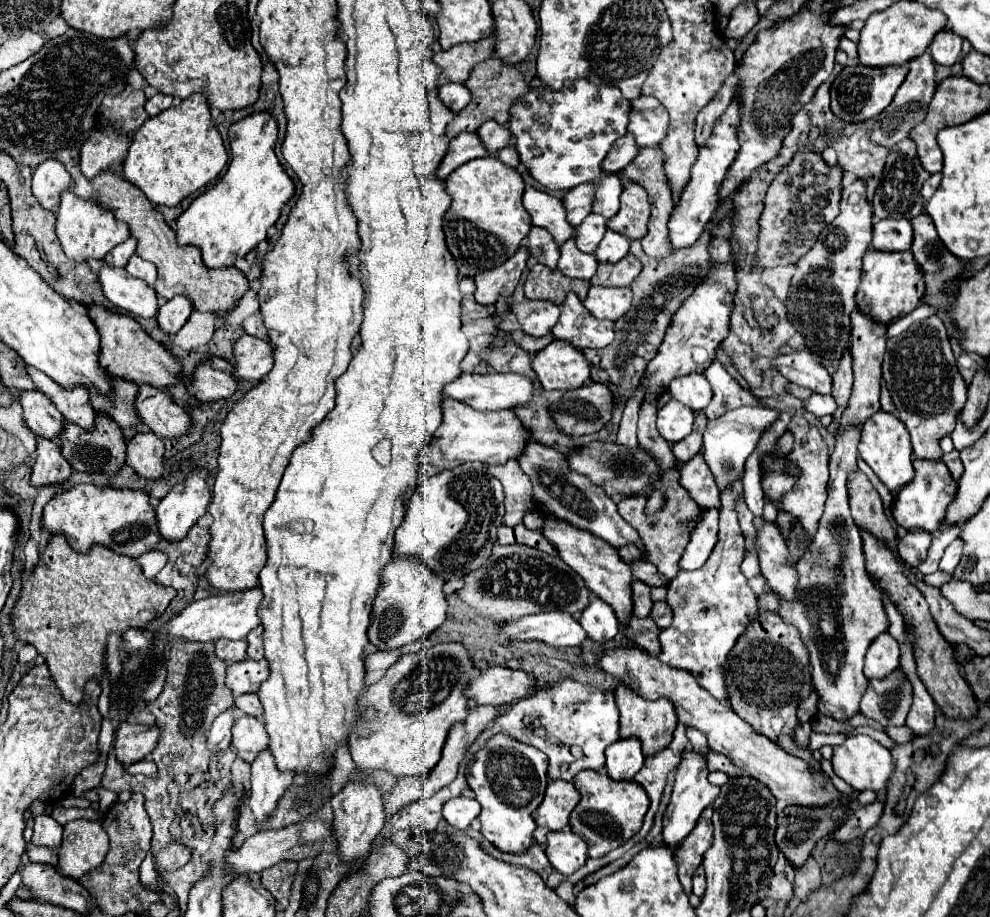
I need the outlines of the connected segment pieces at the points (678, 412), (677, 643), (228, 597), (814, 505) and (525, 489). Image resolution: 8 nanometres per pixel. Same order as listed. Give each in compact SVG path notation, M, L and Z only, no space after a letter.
M668 400L658 410L658 432L668 444L686 438L692 432L692 424L694 412L676 400Z
M742 478L736 480L736 484L732 484L732 488L728 488L728 492L720 492L722 508L720 508L718 544L700 570L680 570L678 576L668 584L666 602L672 606L674 620L666 630L660 632L662 654L658 658L670 666L690 670L694 674L694 678L698 680L698 684L702 688L706 688L716 700L728 700L728 690L724 684L724 664L728 660L732 646L744 634L744 628L748 628L748 624L758 616L758 600L756 600L752 588L748 586L746 576L740 572L740 564L744 560L744 538L742 538L742 532L738 526L738 514L736 514L736 500L740 500L740 498L744 498Z
M250 588L242 592L228 592L228 594L216 594L204 600L192 602L188 608L184 608L178 616L174 616L168 624L160 626L160 630L174 638L186 638L186 640L198 640L198 642L216 642L220 638L226 640L242 640L252 632L252 628L260 626L258 608L262 604L264 594L260 588Z
M794 416L790 426L788 426L790 432L794 432L794 448L790 452L790 460L794 464L798 464L800 468L800 478L798 482L794 484L794 488L784 496L782 500L782 508L784 512L778 514L778 526L780 526L780 532L790 548L790 558L792 560L798 560L802 556L802 552L798 550L798 546L794 542L788 540L788 530L792 526L792 520L798 518L800 524L804 526L804 530L814 536L816 534L816 528L818 528L818 520L820 516L824 514L824 504L826 504L826 498L828 498L828 446L822 438L822 434L818 432L818 428L814 424L810 424L806 418L802 416Z
M516 460L506 462L504 466L488 466L488 472L496 476L504 486L504 524L518 526L530 510L536 510L536 498L532 494L532 482L524 476Z

